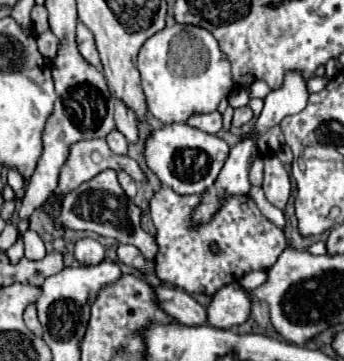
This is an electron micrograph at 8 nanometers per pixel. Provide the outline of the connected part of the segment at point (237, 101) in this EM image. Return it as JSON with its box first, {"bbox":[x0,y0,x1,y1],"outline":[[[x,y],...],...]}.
{"bbox":[227,89,249,109],"outline":[[[235,89],[229,97],[227,97],[227,101],[229,101],[229,105],[233,107],[233,109],[237,109],[237,107],[243,107],[243,105],[247,105],[249,103],[249,95],[247,95],[247,91],[245,89]]]}

